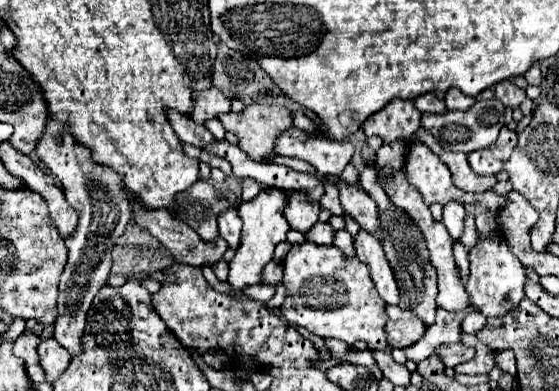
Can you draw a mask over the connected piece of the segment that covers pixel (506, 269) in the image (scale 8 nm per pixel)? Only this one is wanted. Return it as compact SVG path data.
M486 211L486 213L482 213L482 215L476 217L476 229L480 233L480 239L478 239L476 247L468 253L468 257L470 257L470 279L468 279L470 309L466 309L466 313L480 311L480 313L484 313L484 317L502 317L508 311L512 311L512 307L518 307L518 303L524 299L524 285L526 285L524 265L518 263L518 259L514 259L514 253L508 249L508 245L504 243L504 239L500 239L500 241L492 239L494 225L496 225L496 219L494 219L492 211Z

